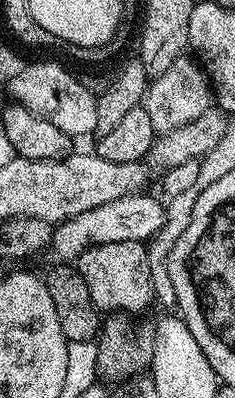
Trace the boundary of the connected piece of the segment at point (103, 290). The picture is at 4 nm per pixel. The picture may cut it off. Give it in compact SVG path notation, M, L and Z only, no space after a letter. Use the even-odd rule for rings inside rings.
M111 241L105 245L88 247L75 261L78 273L87 281L91 292L91 301L95 301L98 311L102 313L141 313L153 299L153 263L149 260L148 246L135 241Z

